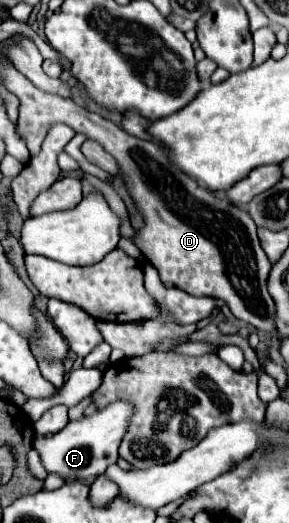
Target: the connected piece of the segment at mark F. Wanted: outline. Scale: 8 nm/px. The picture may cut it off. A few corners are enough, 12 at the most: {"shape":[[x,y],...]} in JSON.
{"shape":[[116,401],[54,435],[34,433],[48,473],[98,477],[118,459],[132,405]]}

